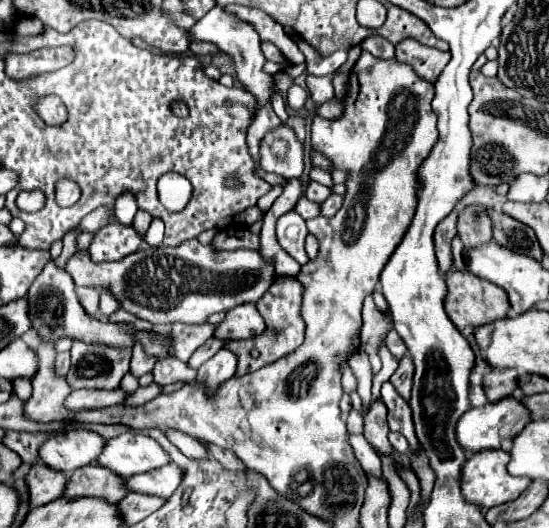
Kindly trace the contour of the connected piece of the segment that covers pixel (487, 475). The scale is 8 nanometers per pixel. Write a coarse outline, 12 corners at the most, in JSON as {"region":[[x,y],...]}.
{"region":[[506,450],[462,468],[462,494],[480,508],[516,500],[532,480],[510,476]]}

